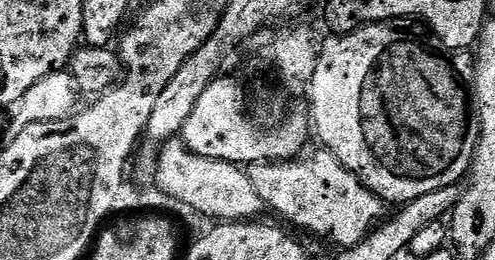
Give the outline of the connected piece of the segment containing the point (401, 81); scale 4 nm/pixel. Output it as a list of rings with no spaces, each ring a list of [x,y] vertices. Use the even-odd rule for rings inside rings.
[[[379,21],[376,25],[362,25],[351,33],[330,35],[323,45],[321,42],[318,61],[308,82],[308,112],[313,132],[324,148],[381,201],[394,207],[407,205],[420,199],[420,195],[458,185],[471,170],[478,141],[477,128],[472,124],[472,93],[468,88],[471,73],[471,58],[452,55],[422,23]]]

